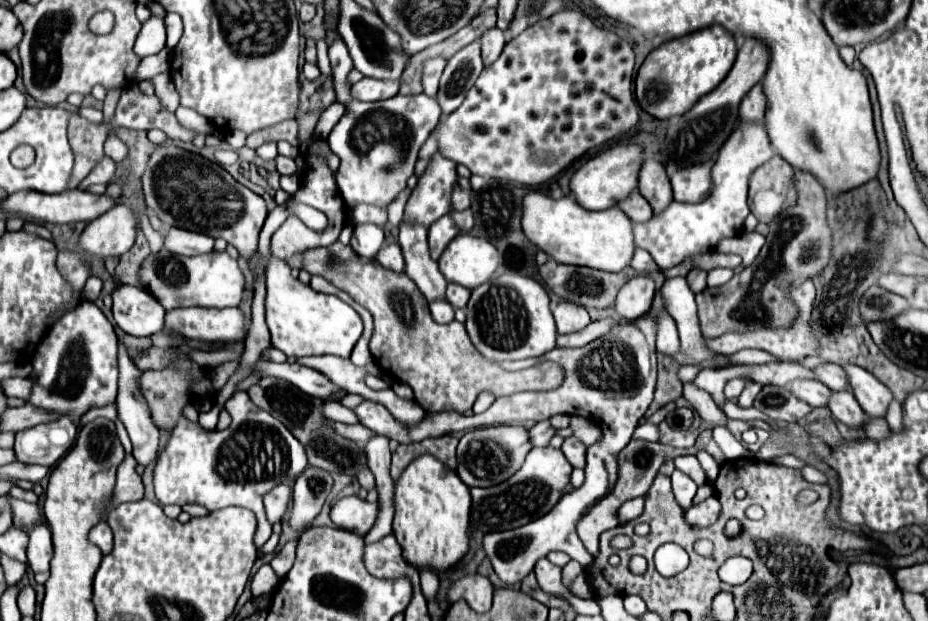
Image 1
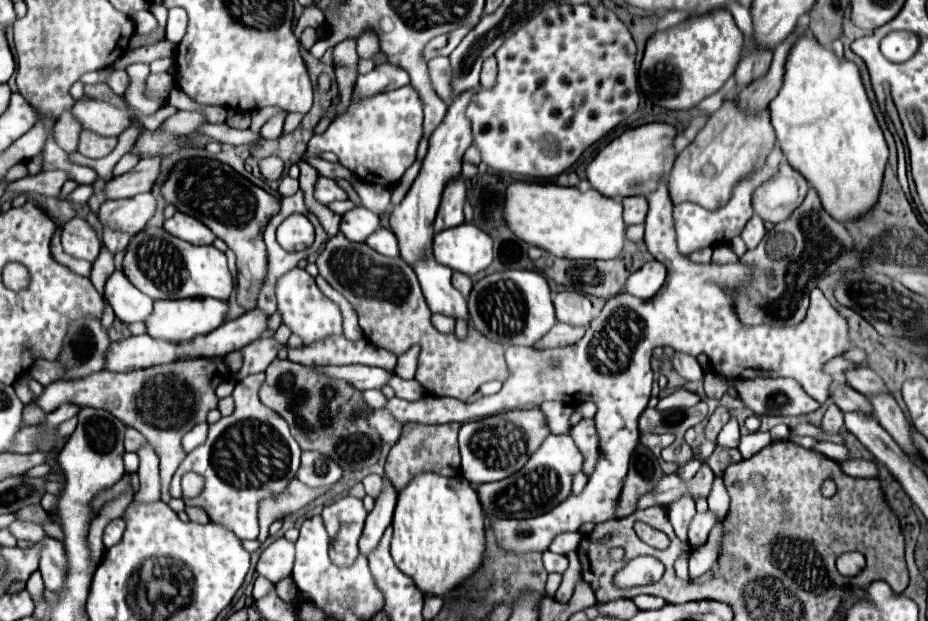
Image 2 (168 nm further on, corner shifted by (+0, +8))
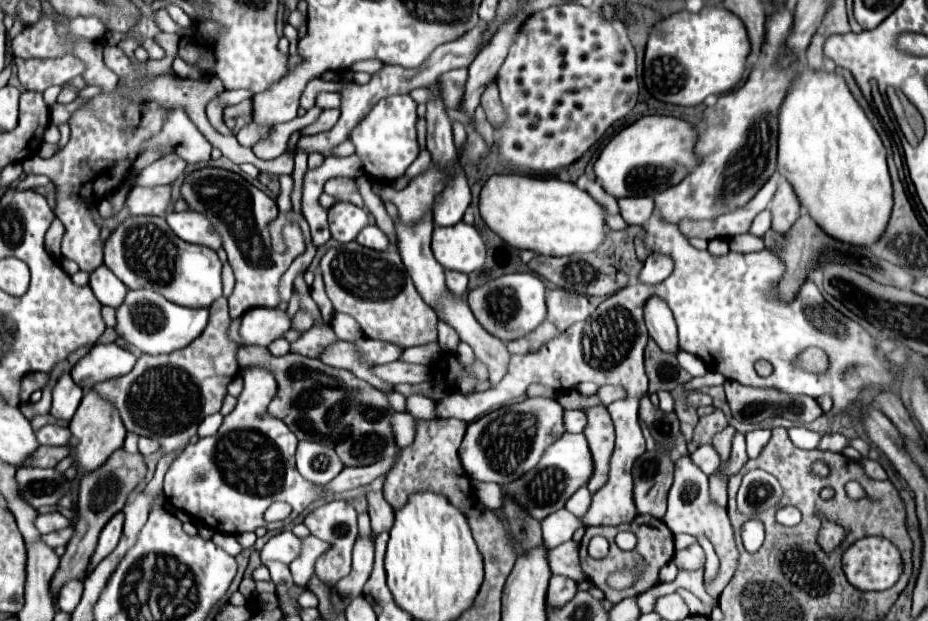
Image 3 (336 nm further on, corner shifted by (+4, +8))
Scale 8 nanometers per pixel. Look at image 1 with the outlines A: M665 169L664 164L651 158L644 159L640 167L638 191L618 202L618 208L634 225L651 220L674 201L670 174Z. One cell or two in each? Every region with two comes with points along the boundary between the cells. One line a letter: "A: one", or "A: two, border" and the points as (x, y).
A: two, border (638, 190), (649, 204), (653, 216)

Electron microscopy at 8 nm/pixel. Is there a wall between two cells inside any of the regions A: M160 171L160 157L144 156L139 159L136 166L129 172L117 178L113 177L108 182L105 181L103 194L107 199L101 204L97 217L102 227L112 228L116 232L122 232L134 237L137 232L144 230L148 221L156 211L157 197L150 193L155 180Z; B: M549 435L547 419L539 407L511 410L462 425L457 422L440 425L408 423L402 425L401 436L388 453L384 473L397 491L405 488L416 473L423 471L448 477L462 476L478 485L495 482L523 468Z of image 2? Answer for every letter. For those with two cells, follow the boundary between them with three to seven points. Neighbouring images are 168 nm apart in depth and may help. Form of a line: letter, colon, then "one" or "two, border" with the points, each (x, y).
A: two, border (149, 192), (146, 191), (130, 197), (107, 200)
B: two, border (462, 425), (457, 432), (459, 473), (461, 475)

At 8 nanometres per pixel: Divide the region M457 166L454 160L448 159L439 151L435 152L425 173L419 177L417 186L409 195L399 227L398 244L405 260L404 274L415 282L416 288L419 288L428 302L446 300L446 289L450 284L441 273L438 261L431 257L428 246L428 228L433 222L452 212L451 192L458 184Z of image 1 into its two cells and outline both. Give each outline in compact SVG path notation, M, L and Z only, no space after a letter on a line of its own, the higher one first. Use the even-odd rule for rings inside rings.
M435 152L409 195L402 221L428 229L433 222L452 212L451 192L458 184L457 166L454 160Z
M402 221L399 227L398 244L405 260L404 274L415 282L416 288L422 292L428 302L446 300L446 289L450 284L441 273L438 261L431 257L428 246L428 229L422 225L414 225L413 222Z

